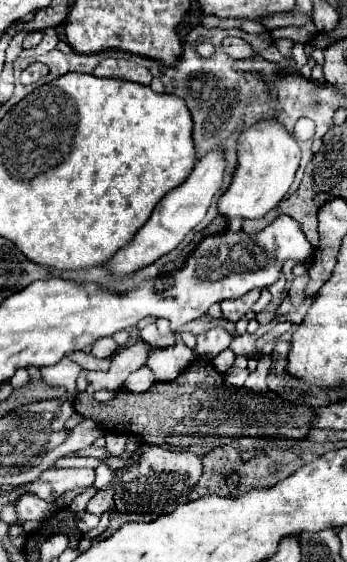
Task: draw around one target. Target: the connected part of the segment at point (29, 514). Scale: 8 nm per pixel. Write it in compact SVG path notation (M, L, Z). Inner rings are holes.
M23 493L17 499L17 513L23 521L41 521L41 519L51 517L53 511L55 507L43 501L41 497L37 497L35 493Z

